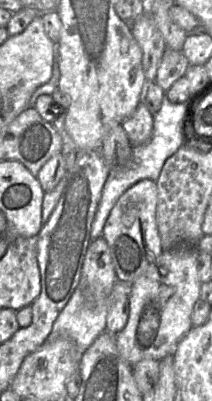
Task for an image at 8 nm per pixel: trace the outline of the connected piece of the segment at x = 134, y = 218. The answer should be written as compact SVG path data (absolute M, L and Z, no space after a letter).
M141 180L129 188L112 208L102 237L106 240L118 281L132 284L163 252L156 223L157 184Z

